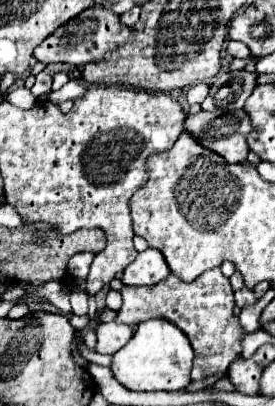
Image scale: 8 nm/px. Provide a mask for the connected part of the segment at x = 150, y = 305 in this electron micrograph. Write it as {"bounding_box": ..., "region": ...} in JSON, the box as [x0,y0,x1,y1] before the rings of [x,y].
{"bounding_box":[116,267,244,381],"region":[[[214,267],[194,281],[186,283],[178,279],[176,275],[168,275],[164,281],[150,285],[150,287],[122,287],[122,309],[116,317],[116,321],[138,325],[140,321],[146,321],[150,317],[166,317],[168,321],[174,321],[186,337],[190,339],[194,347],[194,367],[192,367],[192,381],[202,381],[212,375],[212,371],[226,371],[230,361],[240,355],[242,345],[240,339],[244,335],[238,317],[234,311],[234,291],[230,287],[228,277],[222,275],[220,267]]]}

